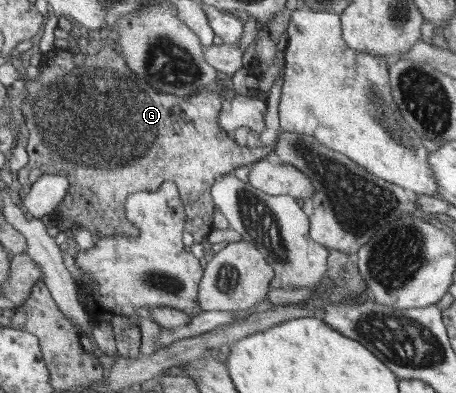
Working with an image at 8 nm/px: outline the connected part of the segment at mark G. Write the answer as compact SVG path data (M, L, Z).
M111 44L110 47L102 49L98 55L74 55L68 51L49 51L48 52L48 75L54 77L44 77L45 56L43 56L40 64L41 74L38 78L29 78L24 74L26 98L23 102L22 117L25 118L24 125L28 127L30 137L28 138L27 152L29 155L29 164L26 164L16 173L16 179L22 185L34 183L40 176L45 173L55 173L56 175L67 176L72 183L70 187L69 197L66 202L59 206L57 214L58 219L75 220L76 225L83 228L89 228L95 237L107 238L111 235L128 236L132 229L129 225L128 211L125 210L125 200L129 195L134 195L136 192L158 190L164 182L174 182L179 189L179 196L184 200L184 205L189 209L188 227L185 231L196 235L196 240L204 241L208 235L212 235L212 231L216 231L216 202L212 197L212 186L219 181L220 176L229 174L232 169L237 169L243 165L265 160L270 151L275 150L274 146L266 145L259 147L240 146L234 140L233 134L219 126L219 114L223 110L226 103L226 91L223 90L223 85L216 88L205 89L203 92L198 92L189 97L180 97L178 95L170 95L156 91L155 88L140 78L128 67L127 59L124 59L124 54L121 53L117 45Z

